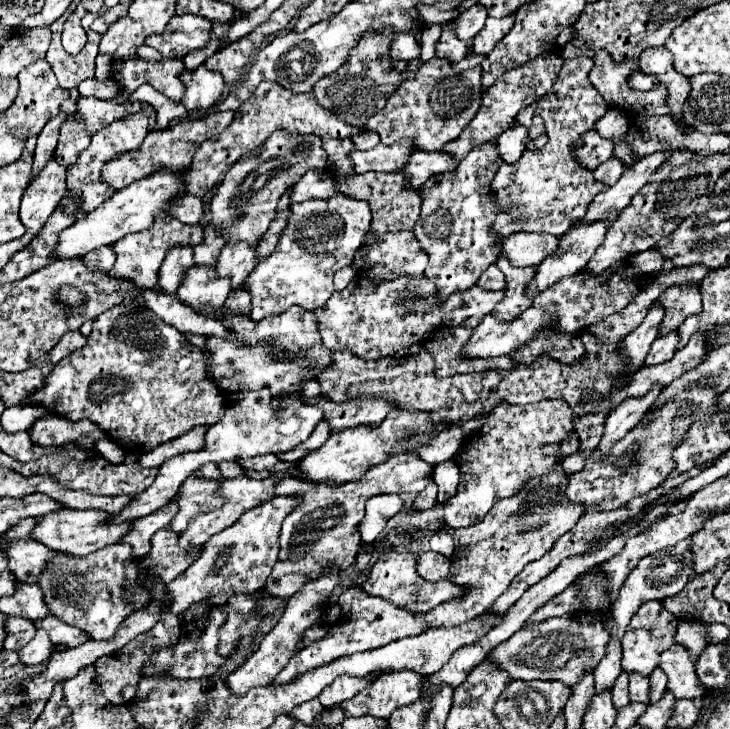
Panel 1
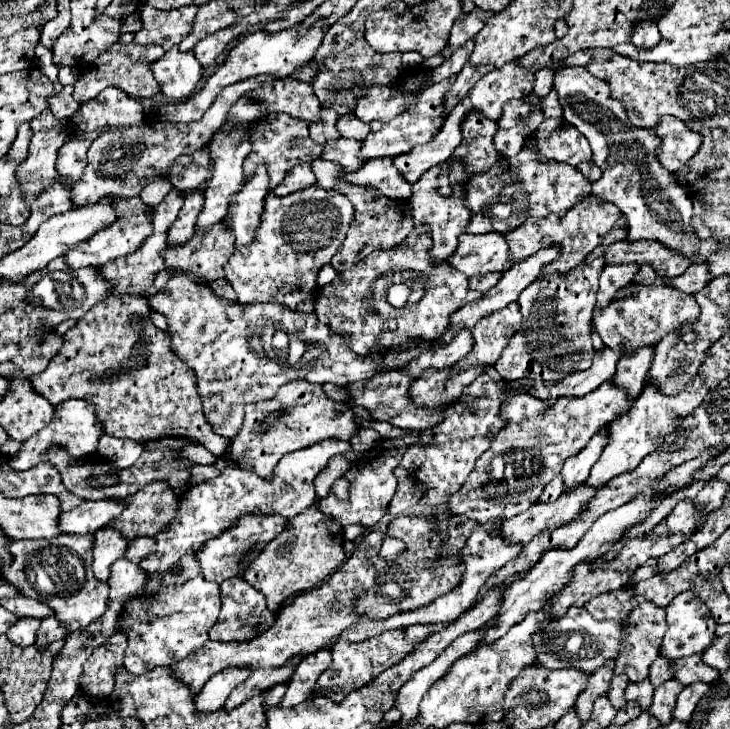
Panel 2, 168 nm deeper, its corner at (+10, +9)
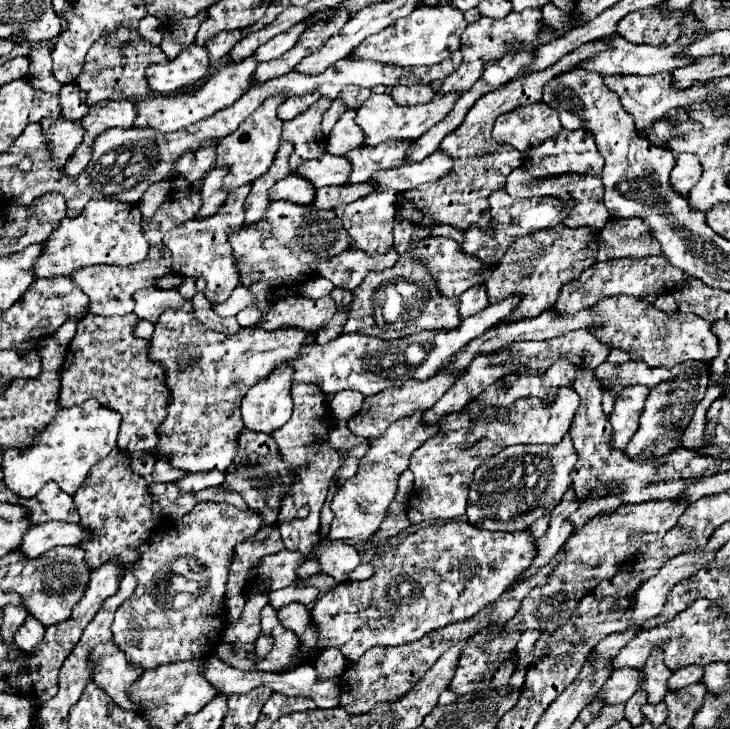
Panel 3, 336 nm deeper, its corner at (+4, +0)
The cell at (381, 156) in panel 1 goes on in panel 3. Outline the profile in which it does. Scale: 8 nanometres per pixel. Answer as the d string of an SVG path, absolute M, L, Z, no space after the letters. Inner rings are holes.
M326 152L318 160L306 160L296 170L296 174L310 180L316 188L322 188L322 186L344 184L344 180L348 180L350 168L352 168L352 164L348 164L348 158L334 156L334 154Z

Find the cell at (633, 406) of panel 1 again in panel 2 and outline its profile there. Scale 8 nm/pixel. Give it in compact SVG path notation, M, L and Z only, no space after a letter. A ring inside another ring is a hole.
M598 431L598 435L594 435L594 439L578 455L566 459L562 473L560 473L564 491L572 491L574 487L578 487L580 483L584 483L588 479L590 467L598 461L604 445L606 445L606 435L602 435L602 431Z

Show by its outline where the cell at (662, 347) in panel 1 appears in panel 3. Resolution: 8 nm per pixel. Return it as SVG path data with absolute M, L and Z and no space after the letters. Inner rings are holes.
M636 384L636 388L622 388L620 396L616 396L614 410L610 414L610 424L612 424L612 446L618 450L624 450L630 442L630 438L636 434L638 422L640 422L640 412L644 408L646 396L650 394L650 388L644 388Z

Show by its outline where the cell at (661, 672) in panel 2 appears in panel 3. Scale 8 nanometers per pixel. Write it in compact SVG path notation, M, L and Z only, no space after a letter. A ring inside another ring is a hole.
M684 666L684 668L678 668L676 672L672 672L672 676L668 678L668 690L680 690L688 684L694 684L694 682L700 682L702 678L702 668L700 666Z

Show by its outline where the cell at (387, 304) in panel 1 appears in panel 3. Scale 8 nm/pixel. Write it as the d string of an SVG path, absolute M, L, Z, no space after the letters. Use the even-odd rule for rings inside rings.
M414 228L408 250L400 256L396 266L384 272L368 272L362 284L352 292L352 302L348 308L348 320L344 332L356 332L366 336L376 336L380 340L394 340L414 334L416 330L452 330L462 322L458 312L458 298L440 296L432 272L420 266L414 250L424 236L430 236L432 228Z

